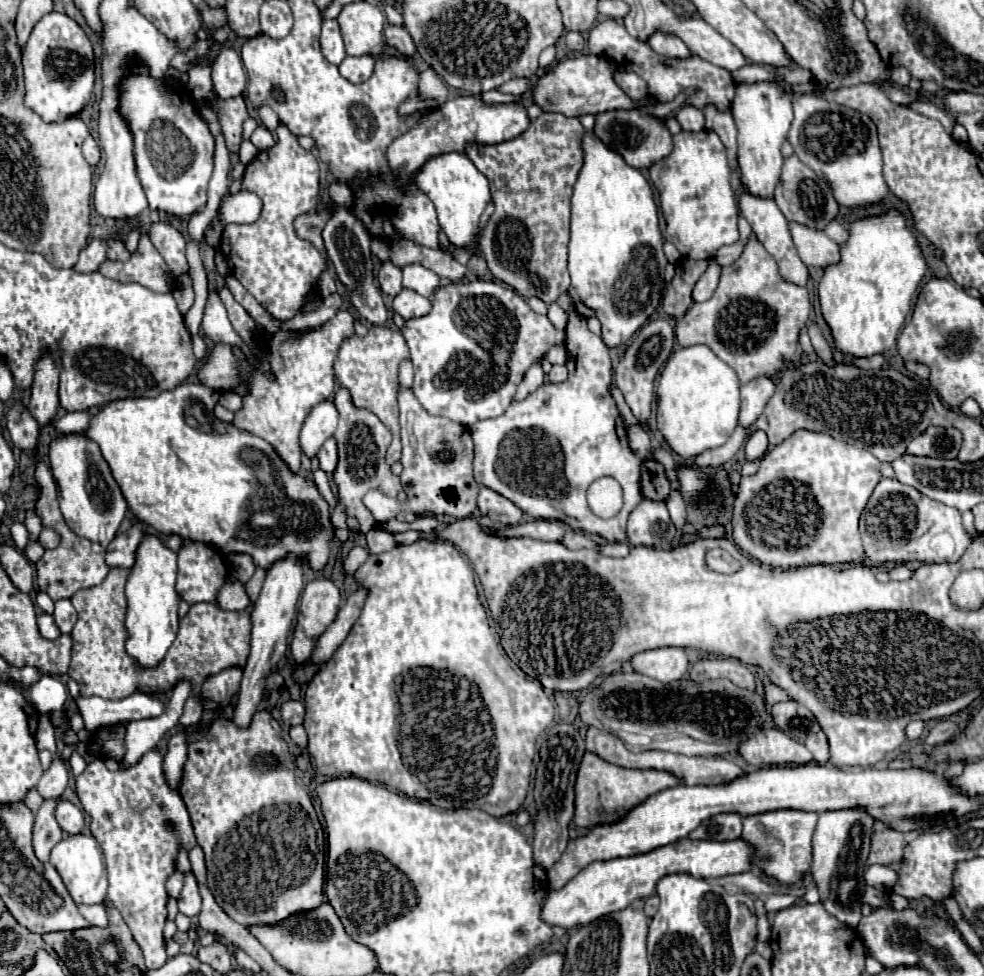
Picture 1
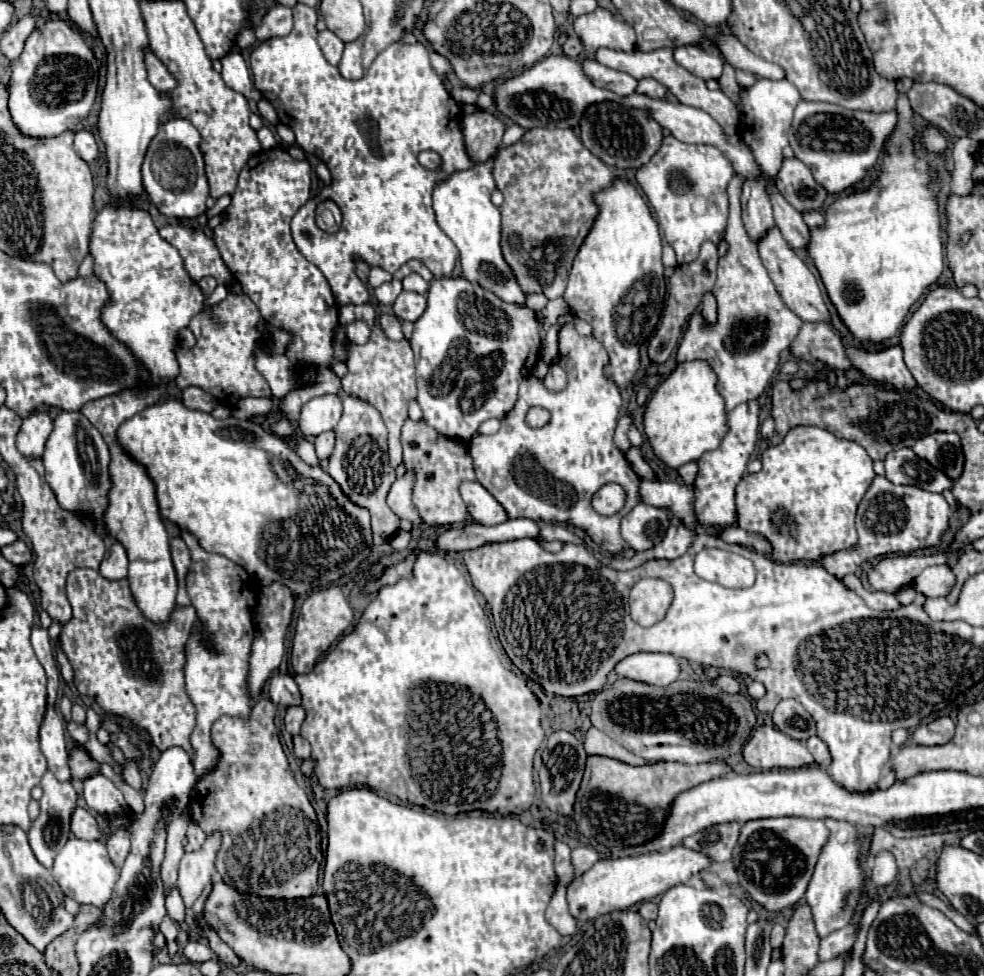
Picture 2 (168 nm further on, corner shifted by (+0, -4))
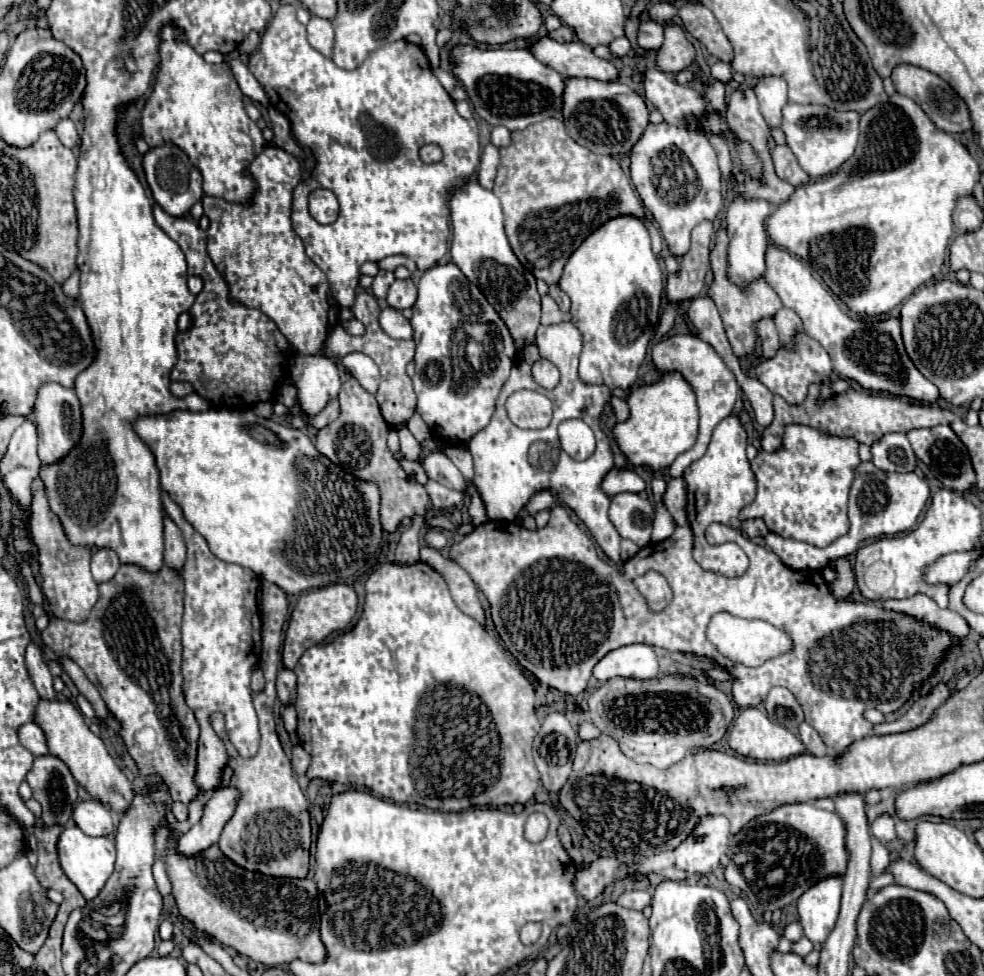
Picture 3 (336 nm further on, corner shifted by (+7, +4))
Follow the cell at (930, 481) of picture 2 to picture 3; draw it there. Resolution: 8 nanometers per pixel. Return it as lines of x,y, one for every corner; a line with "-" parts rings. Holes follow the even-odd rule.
887,434
871,446
873,464
885,472
913,472
917,456
905,434

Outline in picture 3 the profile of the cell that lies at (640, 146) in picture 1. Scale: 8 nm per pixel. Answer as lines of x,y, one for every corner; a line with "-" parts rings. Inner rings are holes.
567,78
563,92
563,118
569,136
595,154
629,154
649,126
645,100
621,82
601,82
591,78

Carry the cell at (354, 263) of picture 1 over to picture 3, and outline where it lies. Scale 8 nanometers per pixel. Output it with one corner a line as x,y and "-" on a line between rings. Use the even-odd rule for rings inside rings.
385,308
379,314
379,324
381,328
391,336
391,338
399,338
399,340
411,340
413,330
407,318
403,318
403,314
395,308

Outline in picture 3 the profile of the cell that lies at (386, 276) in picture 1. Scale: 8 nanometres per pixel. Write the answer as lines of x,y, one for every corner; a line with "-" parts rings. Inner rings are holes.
379,270
379,274
373,278
373,286
371,286
371,292
377,296
377,298
385,298
387,296
387,290
389,286
393,284
395,276
393,272
385,272
385,270

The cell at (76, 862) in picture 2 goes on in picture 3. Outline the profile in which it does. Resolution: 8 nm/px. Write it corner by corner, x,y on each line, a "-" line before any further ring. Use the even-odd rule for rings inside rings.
71,826
71,828
65,828
59,834
57,856
59,856
61,870
77,886
77,890
83,894
83,898
85,900
93,900
101,892
101,888
105,886
107,878
113,872
113,864
115,864
115,844
107,836
93,838
93,836
83,834
77,826

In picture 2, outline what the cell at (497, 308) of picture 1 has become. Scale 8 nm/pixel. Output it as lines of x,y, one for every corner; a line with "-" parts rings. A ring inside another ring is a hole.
434,278
430,282
430,290
428,290
428,306
424,310
424,314
414,322
414,334
410,338
412,350
414,352
416,361
416,376
418,376
418,404
424,412
424,420
426,424
430,424
434,430
442,432
444,436
450,436
450,438
472,438
474,432
478,430
478,426
482,422
486,422
488,418
496,418
496,420
502,420
504,414
508,410
512,410
514,402
516,402
516,396
518,396
518,384
524,376
524,370
526,374
532,372
536,360
538,360
538,352
540,352
540,336
538,336
538,322
534,318
534,312
530,312
530,308
526,306
516,306
516,304
508,304
508,302
502,302
498,296
494,296
492,292
486,292
484,288
480,288
478,284
472,284
468,282
466,278

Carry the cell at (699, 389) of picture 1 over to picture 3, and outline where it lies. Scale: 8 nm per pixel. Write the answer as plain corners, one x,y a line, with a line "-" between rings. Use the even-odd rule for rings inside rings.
665,372
657,382
633,390
627,396
627,404
631,416
625,422
619,422
613,428
613,434
621,452
631,464
663,470
669,468
679,454
695,444
699,432
699,406
693,386
681,372

